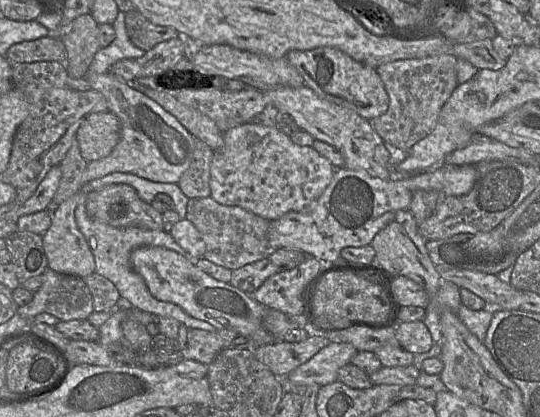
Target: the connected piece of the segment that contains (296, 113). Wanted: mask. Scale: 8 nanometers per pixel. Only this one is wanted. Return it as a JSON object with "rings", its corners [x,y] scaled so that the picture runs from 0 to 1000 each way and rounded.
{"rings":[[[569,206],[520,209],[489,221],[496,225],[498,257],[535,271],[548,297],[581,333],[607,343],[628,360],[639,379],[637,400],[674,408],[689,424],[707,432],[733,429],[722,398],[722,367],[713,338],[693,312],[685,288],[654,264],[609,245]]]}

